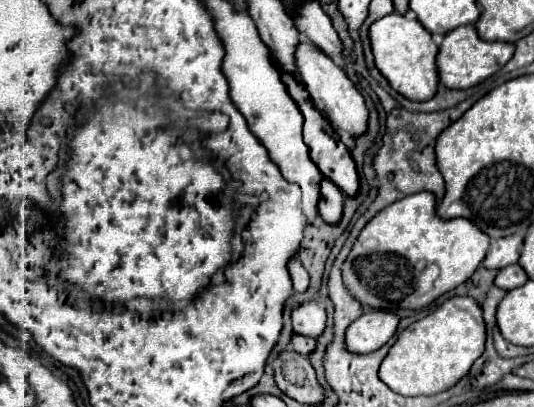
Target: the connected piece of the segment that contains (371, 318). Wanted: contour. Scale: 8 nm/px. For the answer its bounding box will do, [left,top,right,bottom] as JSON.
[344,311,398,353]

